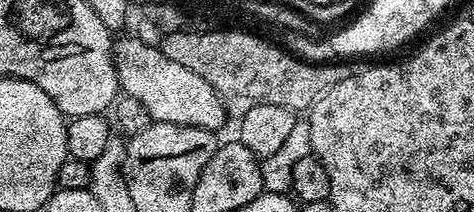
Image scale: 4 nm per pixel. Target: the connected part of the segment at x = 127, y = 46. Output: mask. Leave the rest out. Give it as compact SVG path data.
M128 35L114 44L113 66L117 69L120 92L131 99L139 99L153 121L217 131L227 120L225 104L207 79L183 67L183 63L167 59L160 47L148 46L137 36Z

